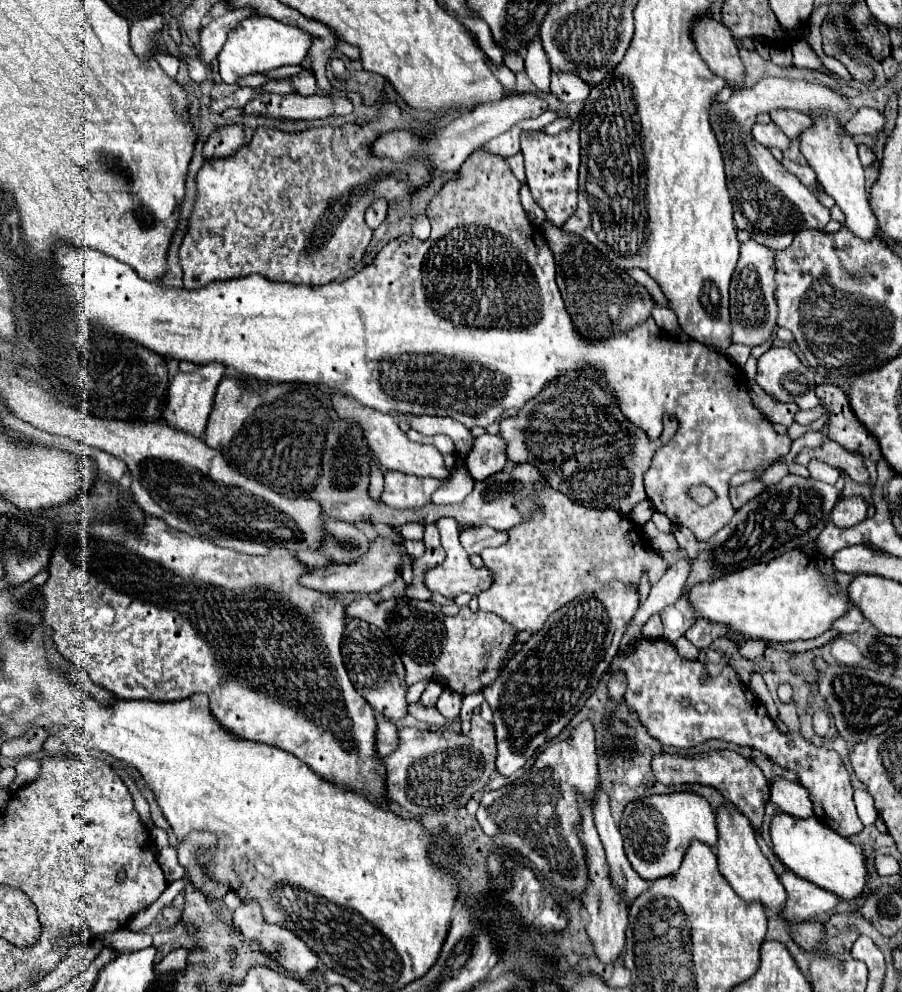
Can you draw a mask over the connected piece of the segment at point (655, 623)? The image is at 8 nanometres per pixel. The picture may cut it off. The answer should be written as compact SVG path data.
M652 616L652 618L646 622L644 634L646 634L648 638L654 638L654 640L662 638L662 622L660 622L660 616Z

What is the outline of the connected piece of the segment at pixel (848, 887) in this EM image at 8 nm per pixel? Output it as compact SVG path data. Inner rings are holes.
M780 812L772 818L770 834L778 858L794 874L840 896L846 902L858 898L864 892L868 882L868 870L866 870L866 856L862 846L852 844L848 838L836 834L832 828L822 824L816 816L802 820Z

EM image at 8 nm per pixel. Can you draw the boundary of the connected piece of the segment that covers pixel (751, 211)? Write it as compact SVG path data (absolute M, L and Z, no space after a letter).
M762 78L750 88L744 86L734 90L728 102L714 100L710 106L710 124L718 138L726 164L728 192L734 204L734 222L738 228L748 230L758 244L778 252L788 248L788 240L794 238L798 226L808 228L808 220L812 220L812 224L826 226L826 222L830 220L830 210L824 208L794 174L790 174L778 160L774 160L770 150L758 146L752 138L756 114L770 112L774 108L790 108L804 114L842 114L850 110L850 104L846 98L820 84L784 78Z

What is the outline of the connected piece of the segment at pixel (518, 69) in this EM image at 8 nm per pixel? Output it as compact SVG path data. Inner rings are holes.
M505 54L503 56L503 61L504 64L515 74L525 72L524 59L520 54Z

